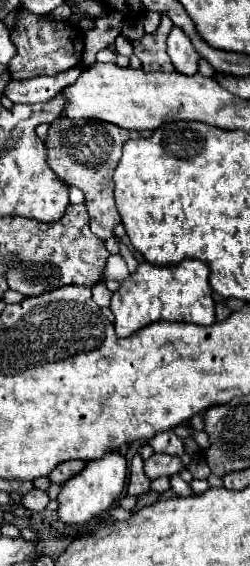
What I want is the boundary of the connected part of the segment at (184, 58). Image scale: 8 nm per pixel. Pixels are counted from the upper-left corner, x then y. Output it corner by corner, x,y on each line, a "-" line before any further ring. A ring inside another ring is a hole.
177,26
169,32
167,54
169,54
169,58
171,58
171,62
173,62
177,72
181,72
181,74
195,74
197,72
199,54
193,48
191,40

